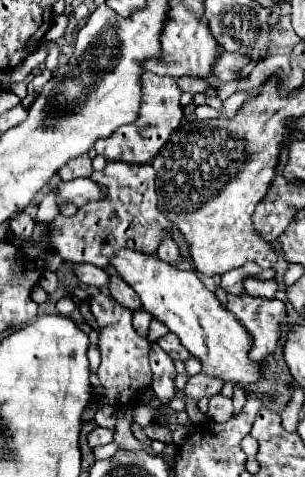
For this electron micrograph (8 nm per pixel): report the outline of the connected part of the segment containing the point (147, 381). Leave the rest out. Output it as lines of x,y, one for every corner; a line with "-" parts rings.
99,293
91,299
91,313
95,315
101,335
99,335
99,349
101,349
101,365
97,371
99,383
103,385
103,393
97,395
97,405
83,411
83,421
91,421
95,411
103,405
111,405
115,409
121,409
125,405
131,405
139,393
139,389
145,389
151,385
151,367
149,367
149,341
139,337
131,325
131,311
119,303
115,303
111,297

